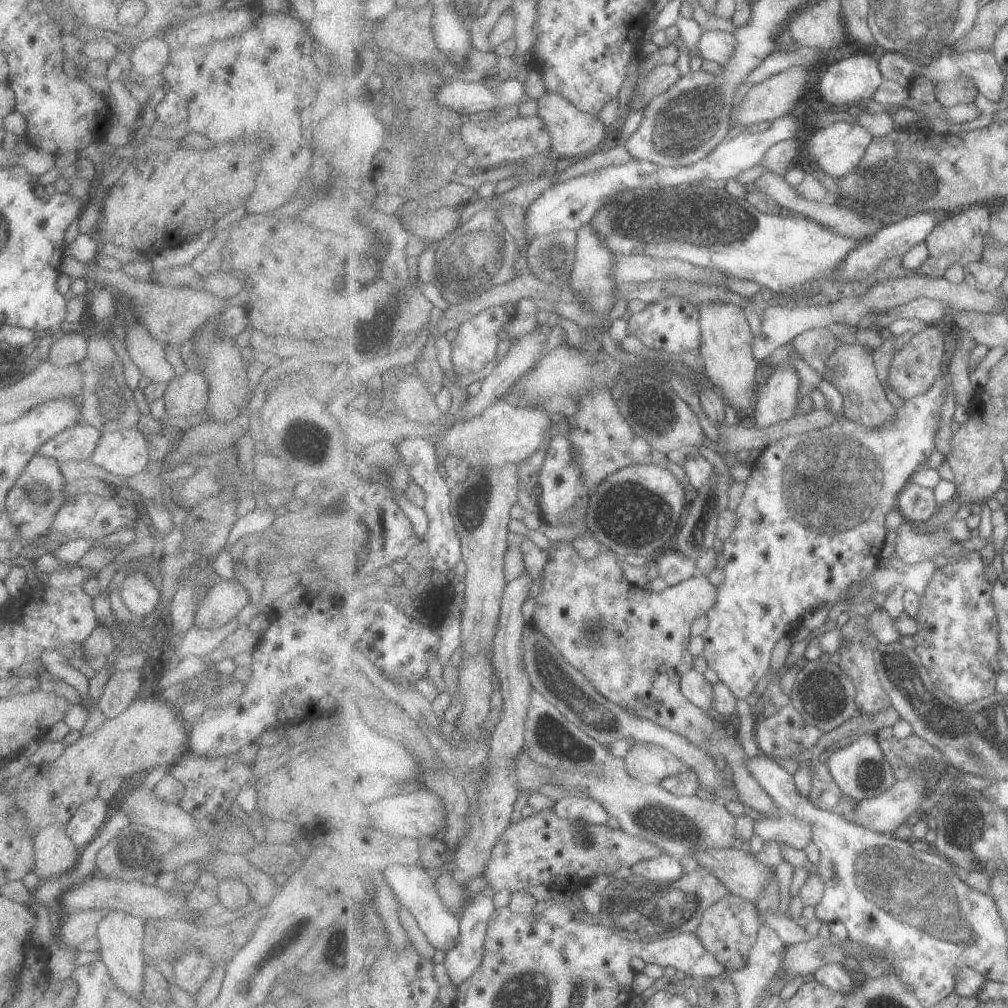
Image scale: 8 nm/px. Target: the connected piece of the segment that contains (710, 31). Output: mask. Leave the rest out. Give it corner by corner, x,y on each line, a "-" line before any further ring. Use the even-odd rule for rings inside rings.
711,26
704,30
700,36
698,50
700,50
703,59
726,66
732,60
738,44
740,42
738,42
735,33

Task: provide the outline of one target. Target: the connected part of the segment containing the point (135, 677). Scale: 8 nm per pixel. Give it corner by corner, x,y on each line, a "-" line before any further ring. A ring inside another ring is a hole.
141,669
111,671
98,708
106,719
120,716
138,698
142,688
142,672

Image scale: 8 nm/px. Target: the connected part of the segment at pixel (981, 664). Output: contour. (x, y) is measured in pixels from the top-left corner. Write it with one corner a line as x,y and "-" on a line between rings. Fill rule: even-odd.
967,550
964,560
937,567
922,604
918,652
938,688
961,705
984,700
997,690
1003,673
998,651
1001,619
995,605
995,583
984,578
986,566
980,550

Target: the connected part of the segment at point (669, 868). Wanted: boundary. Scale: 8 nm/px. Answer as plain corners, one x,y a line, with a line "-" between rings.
666,853
638,862
635,864
634,870
644,881
651,882
668,882
668,880
674,882
687,874
684,872
680,858

